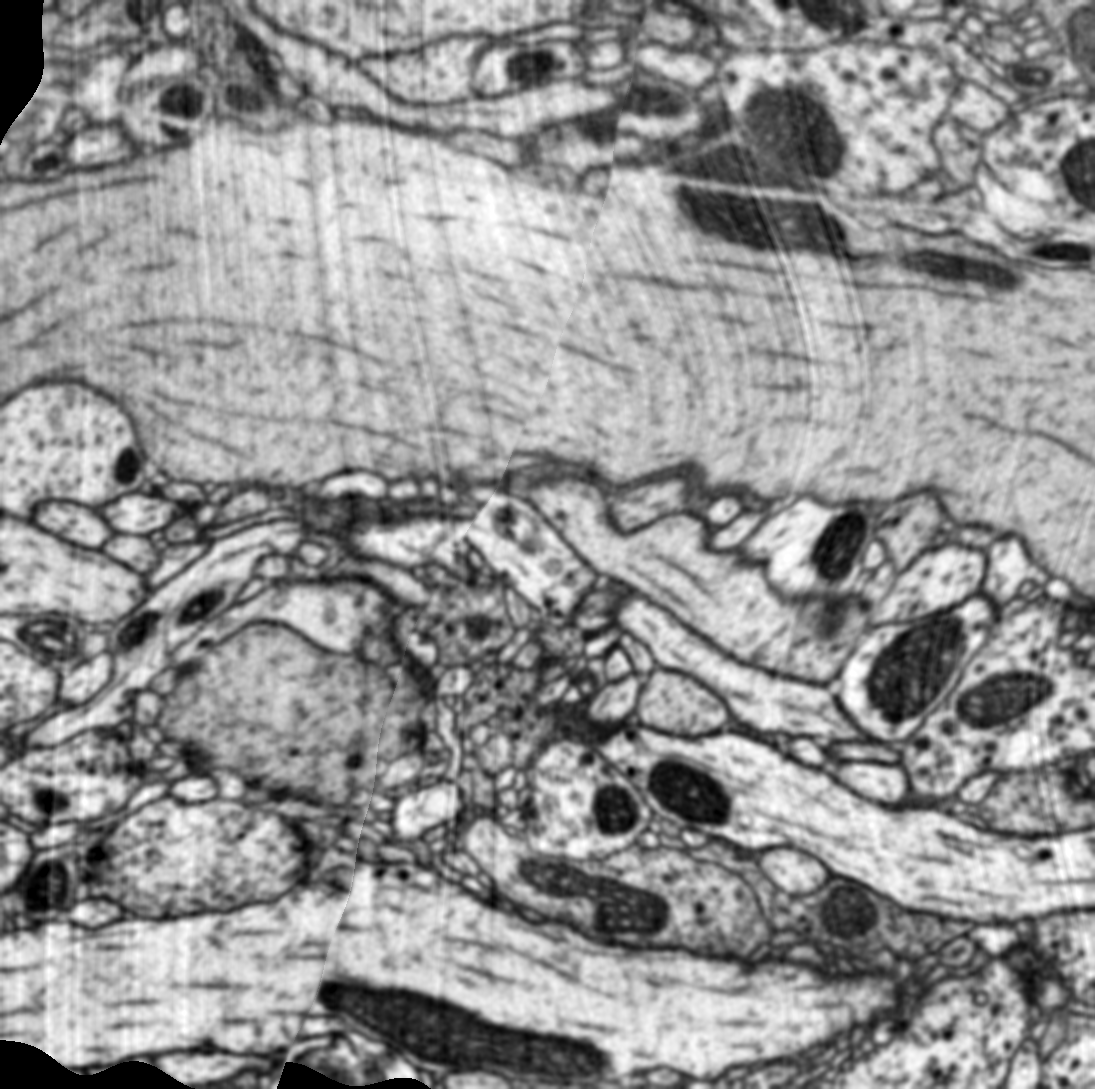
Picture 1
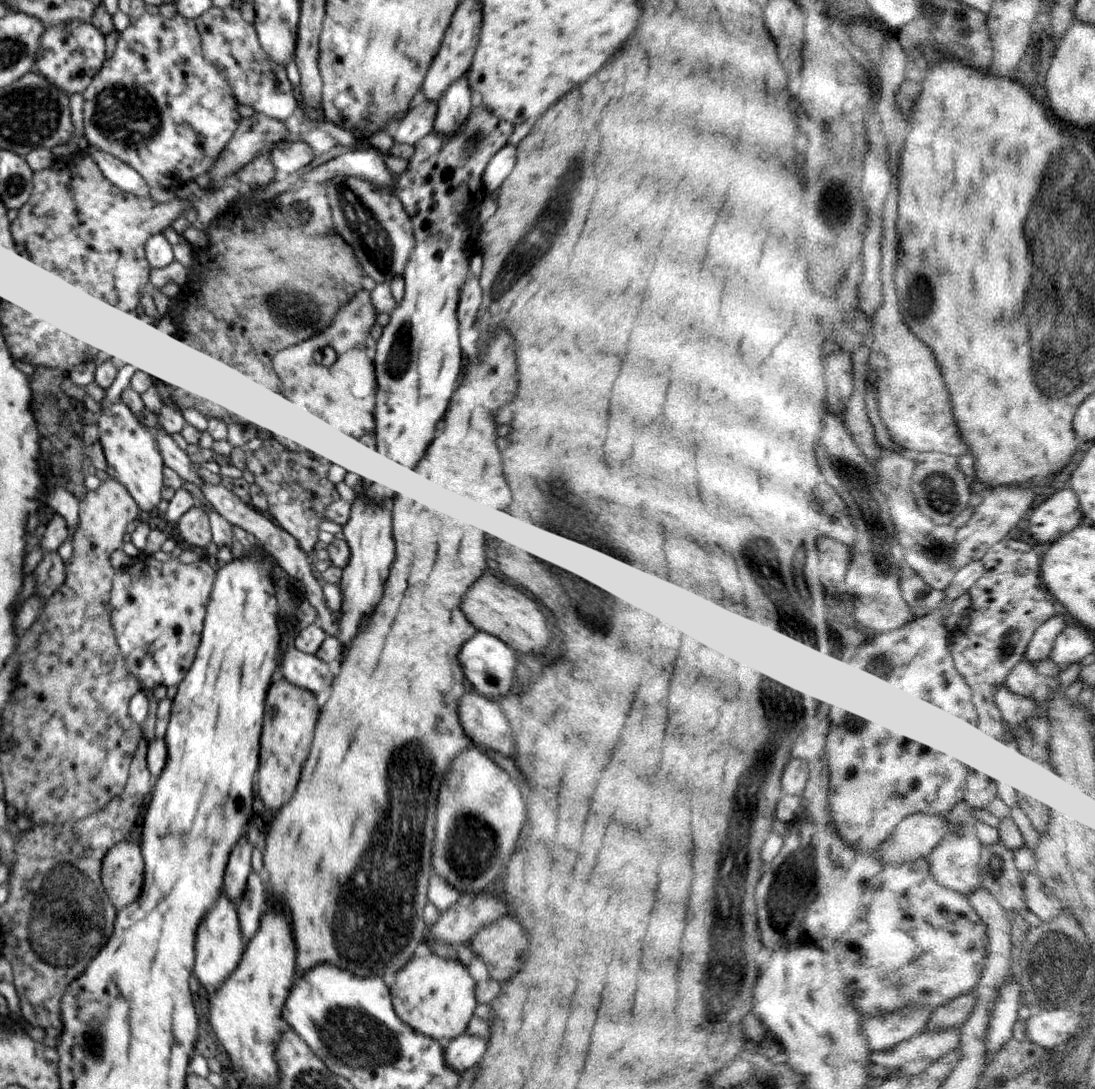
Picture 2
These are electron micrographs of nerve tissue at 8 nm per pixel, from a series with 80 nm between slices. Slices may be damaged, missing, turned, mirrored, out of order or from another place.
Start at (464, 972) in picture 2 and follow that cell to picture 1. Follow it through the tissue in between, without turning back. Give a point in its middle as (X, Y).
(931, 581)

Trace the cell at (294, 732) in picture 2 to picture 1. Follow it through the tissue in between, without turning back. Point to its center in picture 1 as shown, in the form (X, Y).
(668, 700)

